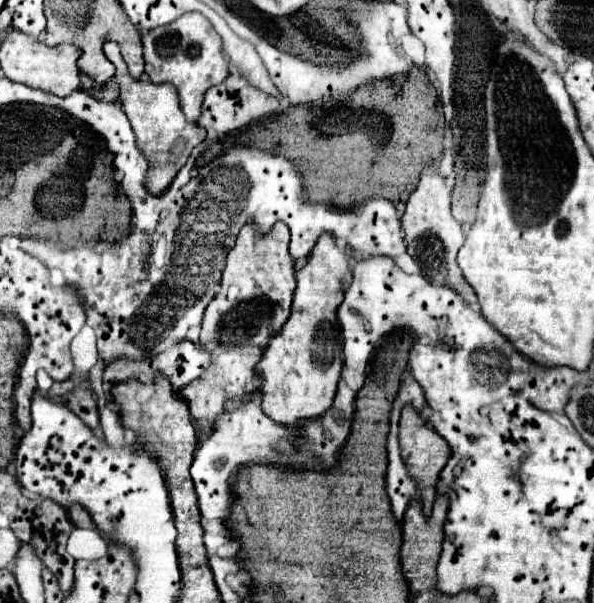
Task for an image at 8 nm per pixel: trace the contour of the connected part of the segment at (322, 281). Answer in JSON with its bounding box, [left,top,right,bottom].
[258,235,352,429]

